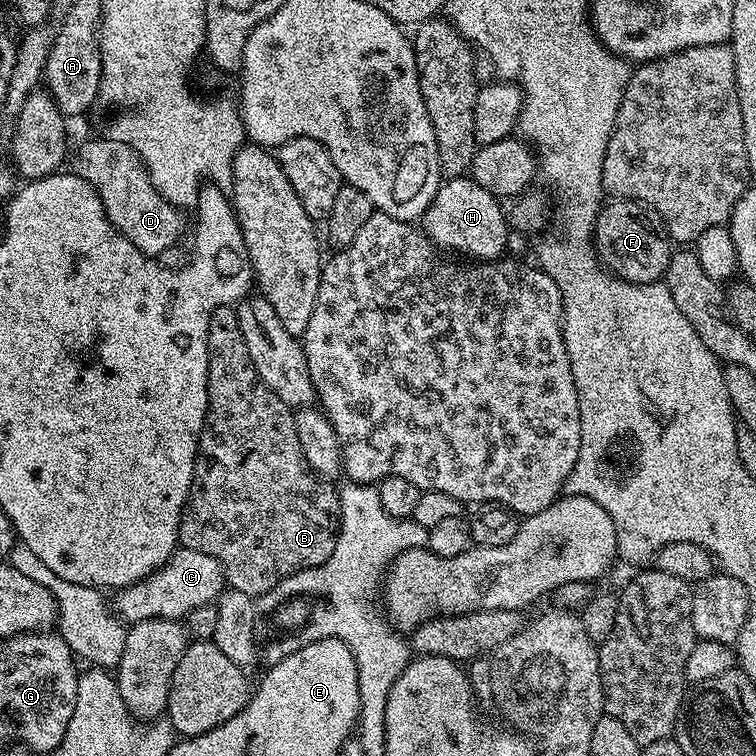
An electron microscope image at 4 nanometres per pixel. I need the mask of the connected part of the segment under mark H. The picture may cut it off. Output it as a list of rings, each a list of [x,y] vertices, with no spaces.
[[[467,175],[454,176],[445,179],[438,191],[436,197],[430,202],[430,206],[425,210],[422,217],[422,231],[437,248],[452,252],[465,252],[465,257],[475,258],[480,262],[489,260],[498,260],[505,255],[504,252],[508,248],[508,232],[510,233],[510,225],[505,209],[500,208],[501,201],[494,195],[490,194],[490,190],[482,190],[482,186],[478,186],[478,182],[474,182]]]

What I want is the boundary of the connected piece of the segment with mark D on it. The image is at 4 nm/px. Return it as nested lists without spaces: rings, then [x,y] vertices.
[[[101,138],[88,140],[76,152],[75,175],[81,176],[102,198],[104,213],[119,232],[138,250],[156,258],[166,247],[181,243],[180,235],[184,232],[185,213],[176,208],[150,182],[144,163],[130,146],[117,140]]]

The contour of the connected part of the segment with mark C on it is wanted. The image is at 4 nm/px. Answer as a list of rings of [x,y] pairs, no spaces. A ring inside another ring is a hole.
[[[177,547],[161,568],[138,583],[119,589],[115,593],[114,608],[120,619],[129,625],[137,624],[139,620],[180,620],[195,608],[209,607],[225,588],[222,566],[210,558],[210,554]]]

